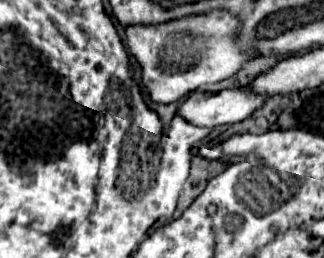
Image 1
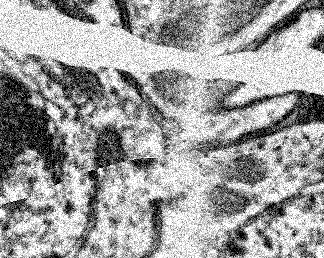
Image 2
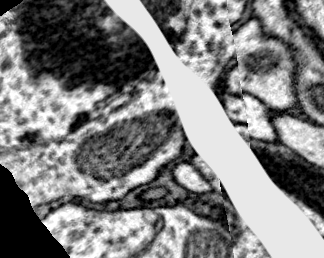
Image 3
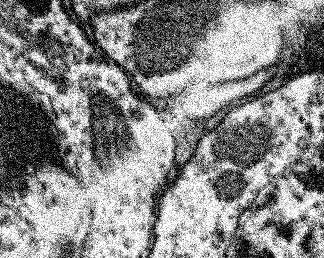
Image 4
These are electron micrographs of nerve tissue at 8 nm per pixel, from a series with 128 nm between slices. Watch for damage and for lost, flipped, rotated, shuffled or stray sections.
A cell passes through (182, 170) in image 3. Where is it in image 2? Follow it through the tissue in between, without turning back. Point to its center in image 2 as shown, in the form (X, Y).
(260, 116)

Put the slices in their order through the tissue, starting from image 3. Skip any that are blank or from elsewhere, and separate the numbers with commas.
3, 1, 4, 2

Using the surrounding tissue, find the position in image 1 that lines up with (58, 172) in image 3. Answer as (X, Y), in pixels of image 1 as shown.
(106, 245)

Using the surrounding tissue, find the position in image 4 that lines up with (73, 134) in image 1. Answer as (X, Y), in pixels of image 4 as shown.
(43, 159)

